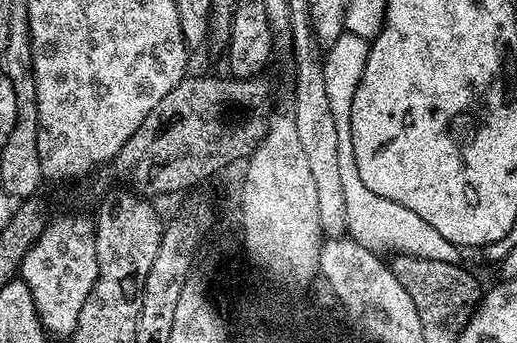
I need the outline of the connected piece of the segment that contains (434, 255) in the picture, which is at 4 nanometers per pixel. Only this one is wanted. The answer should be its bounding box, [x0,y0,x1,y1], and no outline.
[323,32,463,264]

